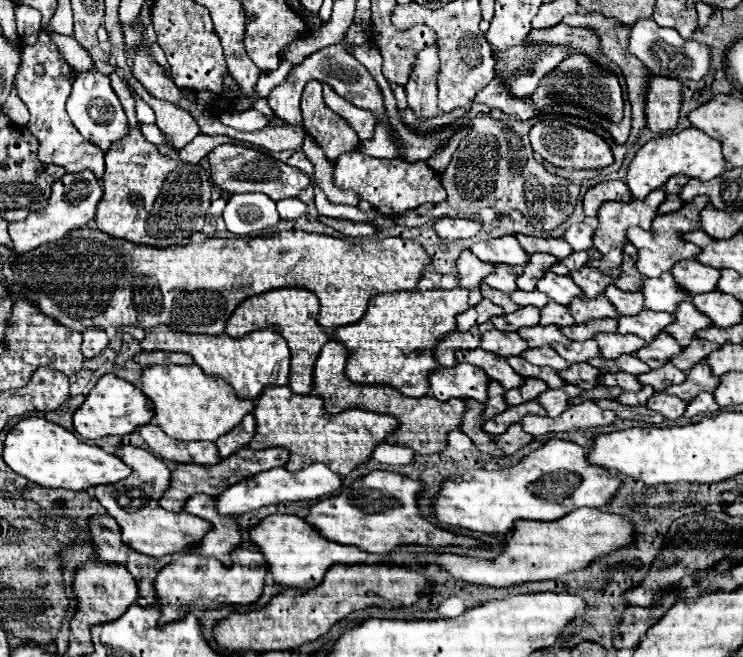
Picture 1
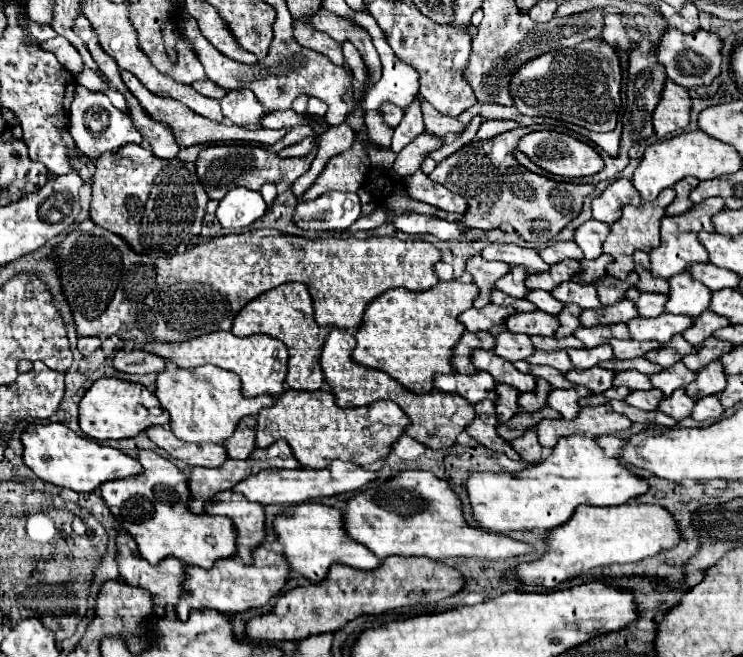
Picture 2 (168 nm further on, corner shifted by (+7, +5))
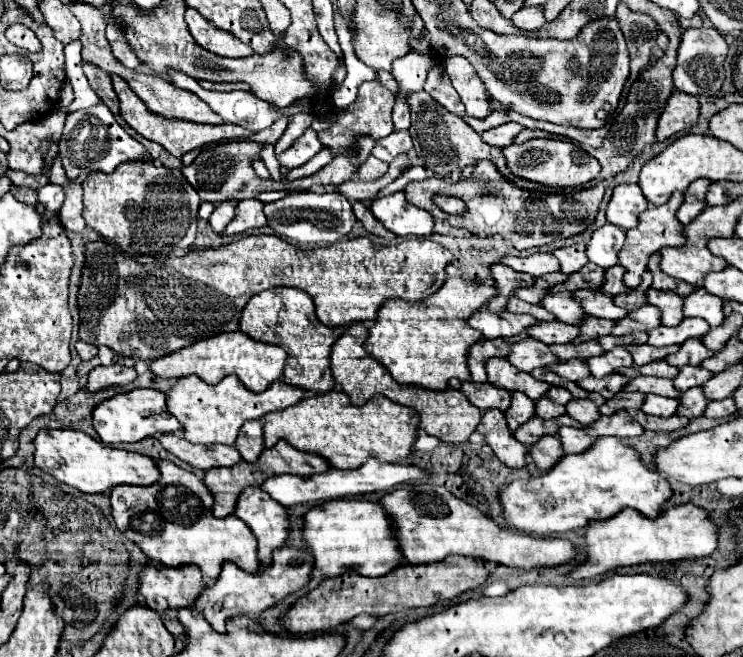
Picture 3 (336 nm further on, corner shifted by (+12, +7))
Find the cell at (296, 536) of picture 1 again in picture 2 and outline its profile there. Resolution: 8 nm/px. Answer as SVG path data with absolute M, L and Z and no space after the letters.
M303 503L295 507L285 507L281 515L275 519L275 531L281 537L285 547L285 557L293 571L311 579L311 583L319 583L327 577L329 567L333 563L349 565L363 571L373 571L381 565L381 559L365 549L361 543L353 541L343 527L341 509L321 505L321 503Z

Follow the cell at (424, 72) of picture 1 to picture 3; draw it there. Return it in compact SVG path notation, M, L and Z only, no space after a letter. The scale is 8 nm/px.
M394 131L384 139L376 141L376 147L372 149L372 155L390 163L400 153L410 153L412 149L412 137L408 131Z

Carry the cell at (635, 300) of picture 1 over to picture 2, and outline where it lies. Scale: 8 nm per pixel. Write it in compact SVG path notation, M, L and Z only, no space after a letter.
M641 293L639 301L635 301L641 317L657 317L665 313L665 303L667 295L657 295L657 293Z

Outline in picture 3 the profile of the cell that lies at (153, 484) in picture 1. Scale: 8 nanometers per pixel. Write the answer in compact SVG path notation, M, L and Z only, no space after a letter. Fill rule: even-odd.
M158 461L158 469L160 479L148 487L116 485L116 489L110 489L110 507L118 529L134 541L150 561L162 565L198 565L208 579L218 577L224 561L256 573L260 561L256 557L256 537L250 533L250 527L238 517L216 519L210 513L212 495L194 473L180 469L172 461ZM140 519L146 521L146 529L142 529Z

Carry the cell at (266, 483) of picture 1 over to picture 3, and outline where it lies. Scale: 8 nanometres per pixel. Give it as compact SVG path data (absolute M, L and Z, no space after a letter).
M368 459L364 465L358 469L342 471L342 469L328 469L324 473L316 473L310 477L300 477L292 473L282 473L282 475L272 475L268 481L260 485L274 501L280 505L296 505L296 503L310 503L310 501L330 501L330 499L342 499L350 495L362 495L362 493L374 493L374 491L388 491L398 483L406 483L412 479L426 479L428 475L414 467L414 465L400 465L400 463L382 463L376 459Z

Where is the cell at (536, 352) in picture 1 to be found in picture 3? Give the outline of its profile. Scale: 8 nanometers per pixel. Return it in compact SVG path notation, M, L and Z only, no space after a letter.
M568 359L568 361L558 361L558 363L552 363L548 365L546 369L558 373L560 377L568 379L568 381L580 381L584 377L588 377L588 367L584 365L582 359Z

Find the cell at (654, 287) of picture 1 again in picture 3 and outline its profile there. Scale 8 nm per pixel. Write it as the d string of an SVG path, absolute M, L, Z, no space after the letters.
M696 289L690 295L684 297L684 317L702 317L704 321L708 321L710 327L720 325L720 321L724 319L722 313L722 299L710 295L706 289Z

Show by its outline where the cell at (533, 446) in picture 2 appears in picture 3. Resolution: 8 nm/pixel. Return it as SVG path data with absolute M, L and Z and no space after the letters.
M544 435L528 449L528 455L532 457L536 469L546 473L564 453L560 453L560 441L556 441L554 435Z

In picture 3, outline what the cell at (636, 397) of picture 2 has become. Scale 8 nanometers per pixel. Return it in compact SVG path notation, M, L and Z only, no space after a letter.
M646 395L644 403L642 403L642 411L648 415L658 415L658 417L670 417L674 415L678 403L676 399L670 397L662 397L662 395Z

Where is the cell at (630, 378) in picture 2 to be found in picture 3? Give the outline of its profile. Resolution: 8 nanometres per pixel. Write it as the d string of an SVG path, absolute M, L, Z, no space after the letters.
M638 375L638 377L630 379L630 383L624 387L624 391L642 391L644 395L656 393L656 395L664 395L664 397L680 397L680 391L674 389L670 379L658 379L658 377L646 377L646 375Z

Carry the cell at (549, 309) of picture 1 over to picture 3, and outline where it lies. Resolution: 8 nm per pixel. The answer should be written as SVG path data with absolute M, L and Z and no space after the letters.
M586 315L582 319L582 323L578 325L580 335L574 341L580 343L580 341L588 341L588 339L598 339L602 335L610 335L612 327L614 327L614 321L604 321L604 319L596 319L592 315Z

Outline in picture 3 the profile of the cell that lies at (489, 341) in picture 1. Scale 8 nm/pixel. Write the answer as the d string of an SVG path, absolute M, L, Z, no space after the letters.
M528 337L510 345L506 361L524 373L530 373L536 367L546 367L550 363L556 363L558 357L552 355L544 343Z

